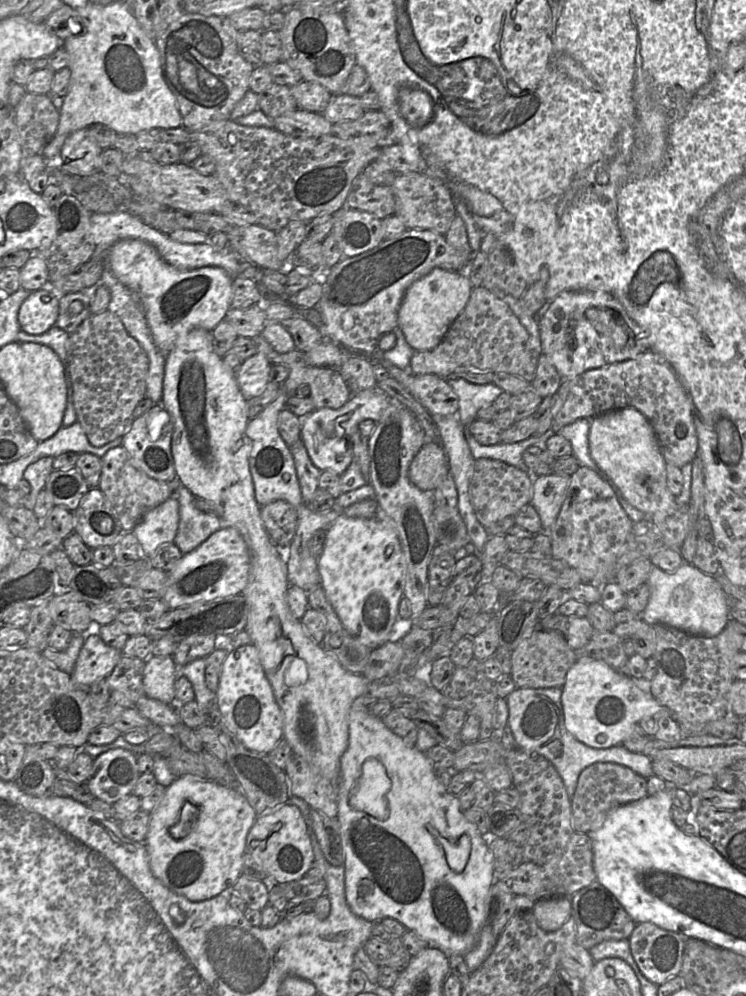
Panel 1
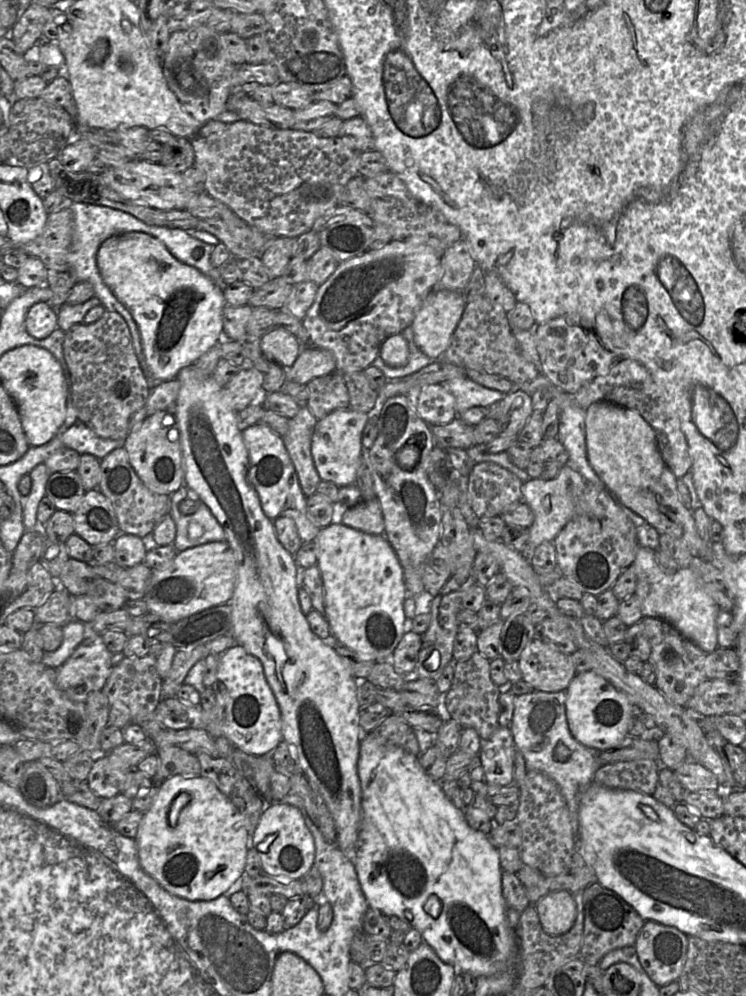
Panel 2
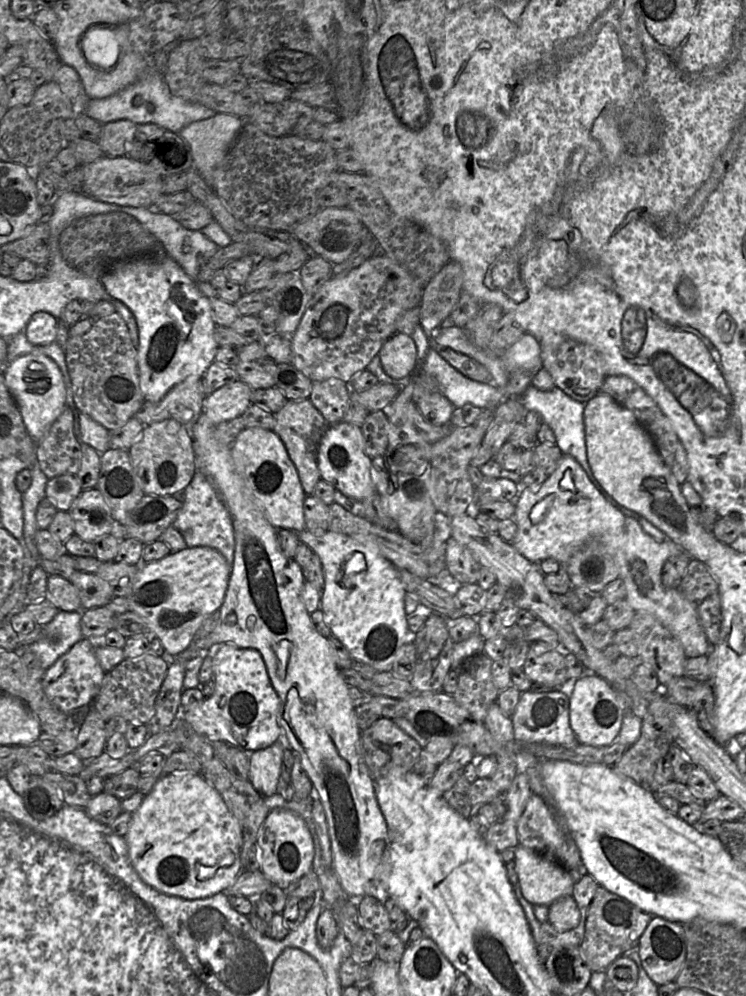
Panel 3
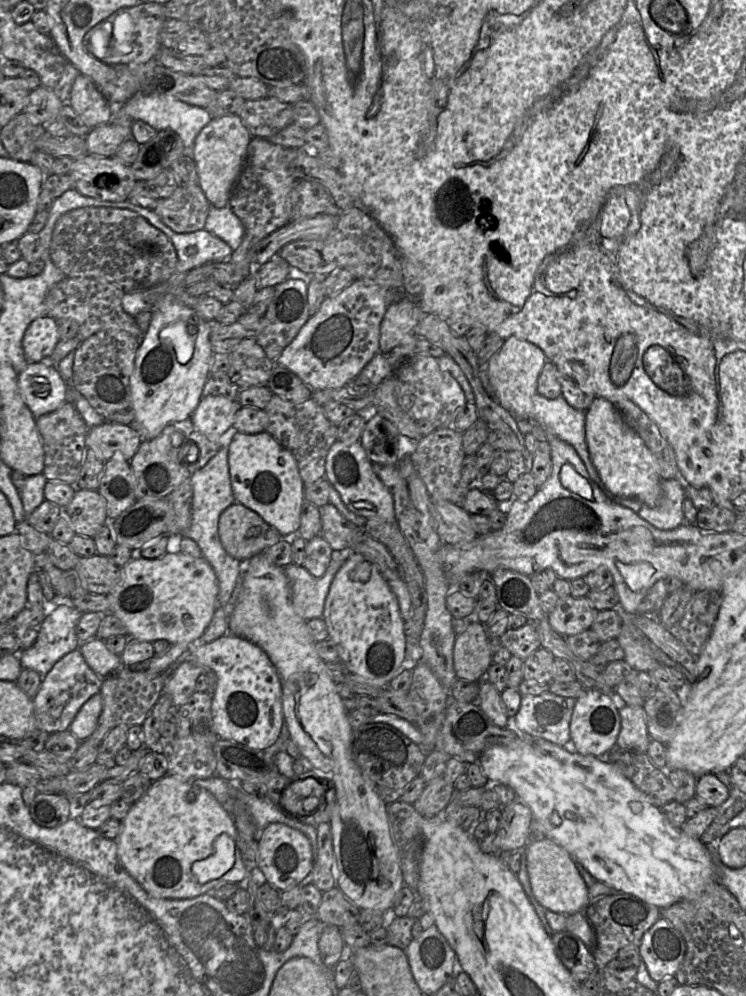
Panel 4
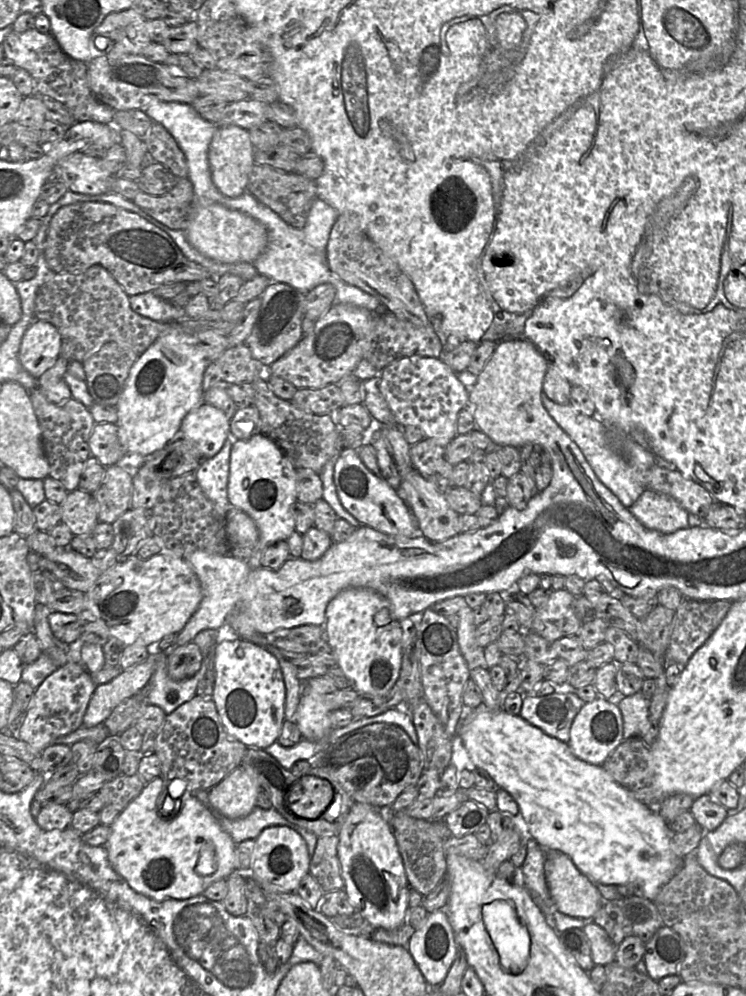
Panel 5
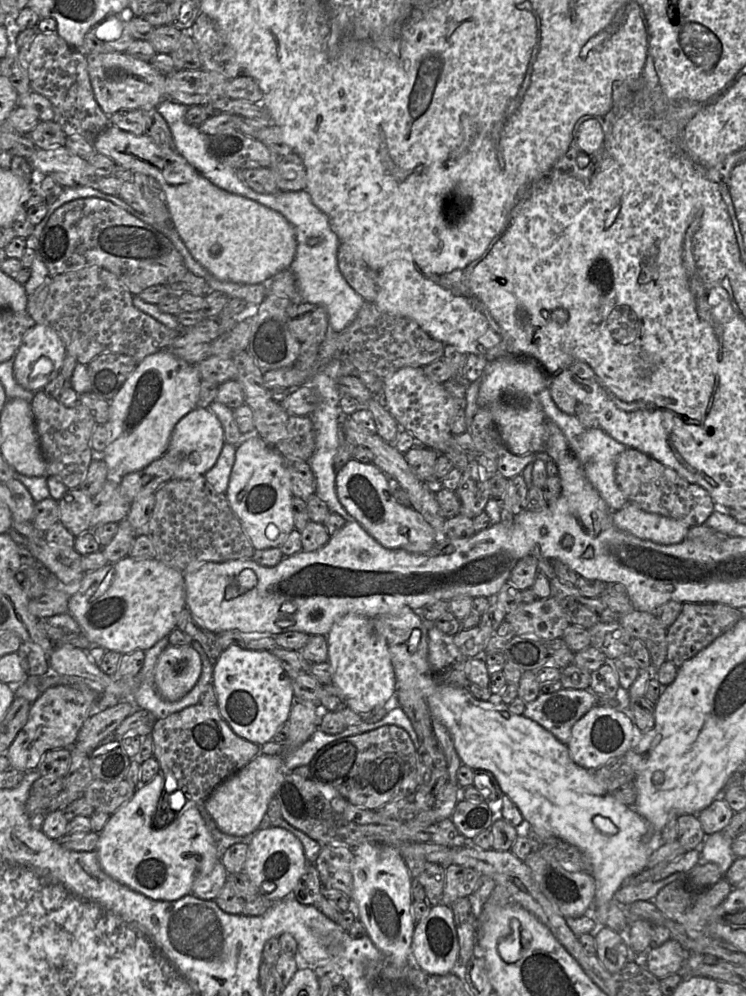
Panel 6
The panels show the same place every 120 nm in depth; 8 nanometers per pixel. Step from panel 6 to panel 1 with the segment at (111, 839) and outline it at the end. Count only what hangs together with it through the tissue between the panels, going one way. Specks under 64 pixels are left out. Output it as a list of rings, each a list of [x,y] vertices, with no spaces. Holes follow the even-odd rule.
[[[199,776],[178,777],[165,788],[159,803],[150,812],[144,841],[149,867],[166,887],[191,901],[224,895],[242,875],[247,835],[257,816],[239,789]],[[187,801],[196,807],[196,817],[184,836],[174,837],[171,828],[180,819],[181,808]]]

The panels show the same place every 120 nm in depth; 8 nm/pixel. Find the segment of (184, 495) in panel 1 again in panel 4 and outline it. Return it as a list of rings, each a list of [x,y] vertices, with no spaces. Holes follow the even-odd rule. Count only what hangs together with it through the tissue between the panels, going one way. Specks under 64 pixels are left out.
[[[231,427],[220,438],[218,443],[221,448],[203,466],[192,473],[190,481],[193,488],[192,498],[192,520],[185,536],[193,539],[200,547],[203,557],[210,563],[217,577],[219,593],[217,598],[217,609],[208,627],[202,636],[197,639],[198,645],[209,643],[228,633],[228,619],[230,615],[230,599],[236,587],[237,580],[241,575],[241,561],[230,556],[221,544],[218,523],[221,513],[235,501],[232,490],[229,465],[228,447],[237,431]]]

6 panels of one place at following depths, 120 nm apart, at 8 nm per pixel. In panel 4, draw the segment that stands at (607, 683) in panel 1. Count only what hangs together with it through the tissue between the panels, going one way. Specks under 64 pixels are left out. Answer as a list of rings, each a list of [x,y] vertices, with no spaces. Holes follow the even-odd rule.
[[[585,689],[575,700],[571,721],[570,736],[578,754],[601,757],[616,747],[620,732],[620,714],[609,693],[598,689]]]

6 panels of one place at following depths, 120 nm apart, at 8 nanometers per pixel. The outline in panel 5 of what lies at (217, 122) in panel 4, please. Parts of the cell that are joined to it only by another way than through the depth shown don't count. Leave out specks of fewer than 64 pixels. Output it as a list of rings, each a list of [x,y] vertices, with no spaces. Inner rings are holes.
[[[233,125],[217,127],[209,146],[208,159],[212,181],[223,195],[235,198],[247,191],[249,177],[255,164],[254,152],[248,130]]]

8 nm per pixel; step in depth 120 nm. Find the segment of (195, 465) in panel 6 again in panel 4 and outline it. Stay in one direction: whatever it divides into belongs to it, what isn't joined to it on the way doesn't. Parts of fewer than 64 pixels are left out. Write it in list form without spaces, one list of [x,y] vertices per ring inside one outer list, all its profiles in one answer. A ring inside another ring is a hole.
[[[222,395],[203,396],[190,418],[193,429],[211,441],[218,442],[219,438],[233,427],[240,407],[237,399]]]

